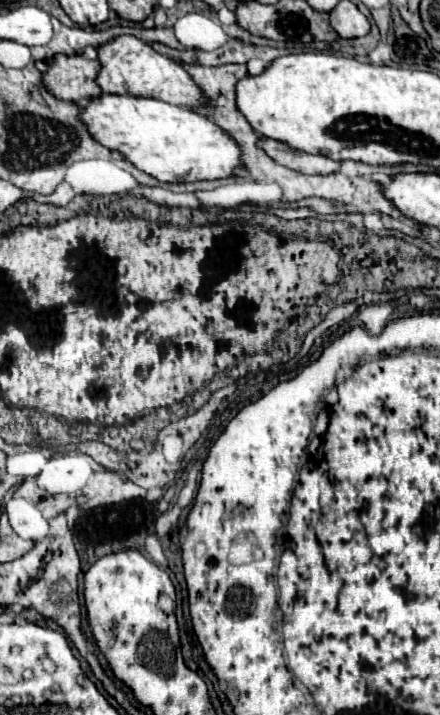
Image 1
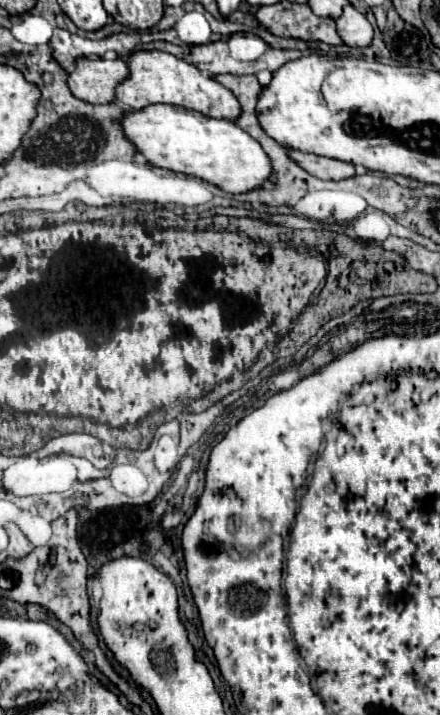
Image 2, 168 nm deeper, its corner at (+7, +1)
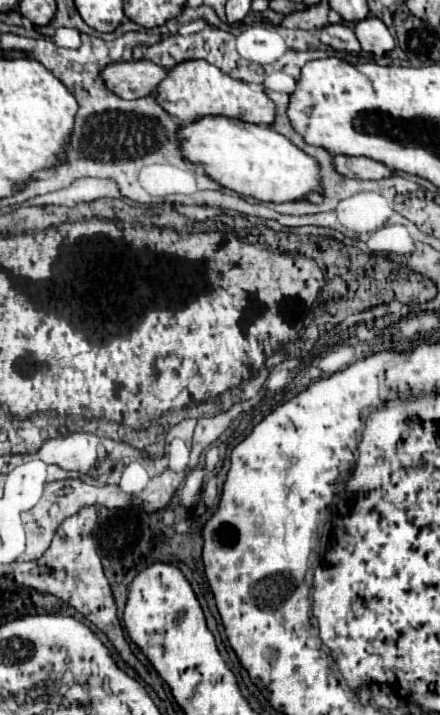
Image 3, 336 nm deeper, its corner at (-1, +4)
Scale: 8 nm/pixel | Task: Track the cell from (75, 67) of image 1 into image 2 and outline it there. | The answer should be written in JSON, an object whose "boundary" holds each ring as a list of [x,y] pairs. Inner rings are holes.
{"boundary":[[[87,59],[75,61],[75,71],[69,73],[67,85],[77,99],[87,103],[111,103],[115,99],[115,85],[129,75],[127,61],[115,59]]]}

